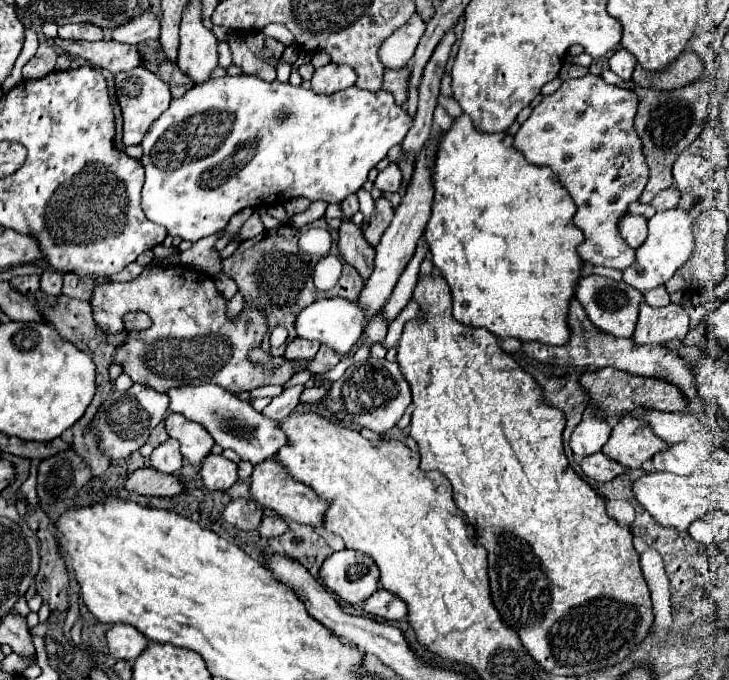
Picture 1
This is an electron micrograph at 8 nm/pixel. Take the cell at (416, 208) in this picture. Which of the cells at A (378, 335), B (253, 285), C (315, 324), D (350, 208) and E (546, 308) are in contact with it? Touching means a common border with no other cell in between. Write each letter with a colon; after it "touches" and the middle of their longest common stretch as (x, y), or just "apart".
A: touches (375, 312)
B: touches (360, 291)
C: touches (362, 310)
D: apart
E: touches (432, 184)

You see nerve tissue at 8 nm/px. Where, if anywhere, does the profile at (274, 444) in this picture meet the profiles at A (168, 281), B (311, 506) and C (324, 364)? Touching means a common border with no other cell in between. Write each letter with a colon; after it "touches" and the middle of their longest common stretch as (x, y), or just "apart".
A: touches (204, 383)
B: touches (263, 460)
C: apart

